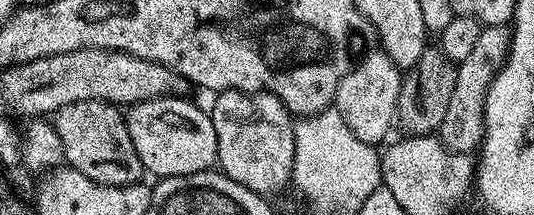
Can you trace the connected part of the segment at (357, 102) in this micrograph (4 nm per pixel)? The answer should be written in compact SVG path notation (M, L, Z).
M381 49L370 51L362 60L355 62L350 72L344 76L338 86L336 110L342 114L342 120L352 129L360 141L381 144L381 139L396 127L398 104L403 102L403 72Z

